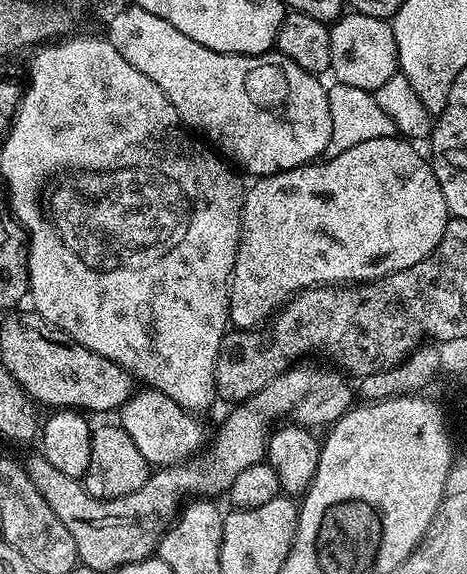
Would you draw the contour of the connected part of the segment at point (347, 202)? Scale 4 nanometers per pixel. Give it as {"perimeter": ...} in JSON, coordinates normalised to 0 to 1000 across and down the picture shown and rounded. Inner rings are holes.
{"perimeter":[[[863,237],[782,244],[782,251],[762,251],[758,258],[730,265],[730,272],[638,289],[600,303],[565,303],[548,308],[537,326],[533,322],[527,326],[520,341],[520,392],[512,404],[512,436],[503,441],[486,516],[490,561],[497,570],[514,575],[544,575],[546,570],[565,566],[608,526],[623,524],[645,505],[662,505],[668,498],[801,491],[803,486],[820,484],[829,477],[848,477],[867,467],[884,467],[884,460],[910,453],[910,446],[919,446],[919,439],[936,432],[961,385],[953,341],[944,334],[944,321],[936,321],[936,307],[927,300],[921,280],[908,270],[904,275],[895,258],[880,247],[887,246]]]}

